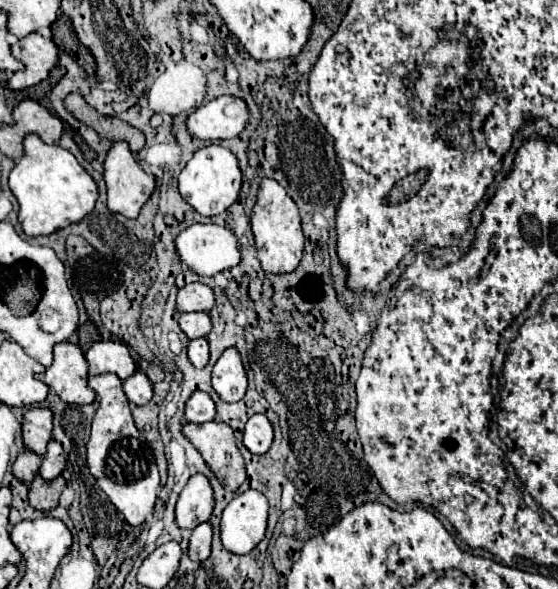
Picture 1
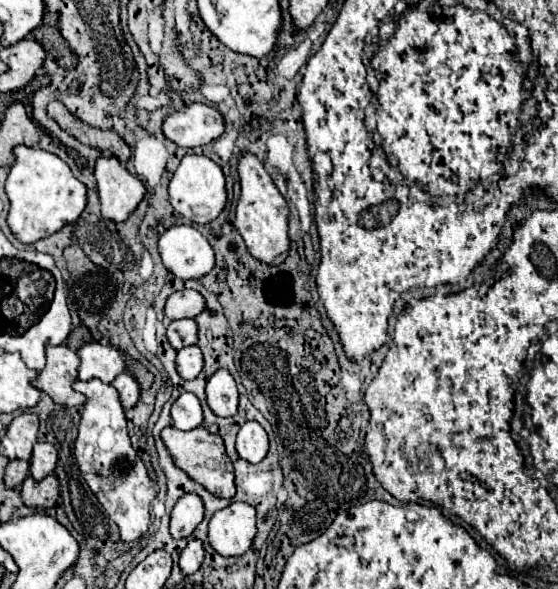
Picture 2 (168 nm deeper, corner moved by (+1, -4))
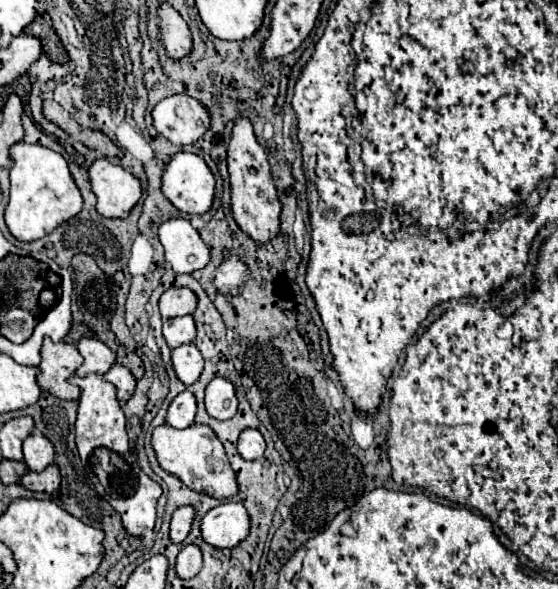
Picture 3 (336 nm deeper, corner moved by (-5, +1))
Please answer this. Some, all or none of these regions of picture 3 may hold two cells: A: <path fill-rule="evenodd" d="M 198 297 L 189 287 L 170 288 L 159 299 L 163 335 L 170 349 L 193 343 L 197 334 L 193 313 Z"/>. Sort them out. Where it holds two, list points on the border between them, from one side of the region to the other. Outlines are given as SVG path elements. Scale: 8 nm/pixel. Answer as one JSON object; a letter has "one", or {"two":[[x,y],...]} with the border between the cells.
{"A":{"two":[[192,315],[184,314],[163,320]]}}

